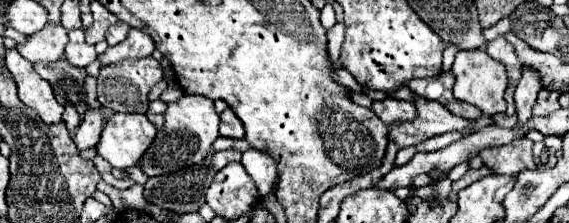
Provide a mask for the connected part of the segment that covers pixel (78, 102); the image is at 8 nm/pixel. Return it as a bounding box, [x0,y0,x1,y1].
[35,61,87,115]

